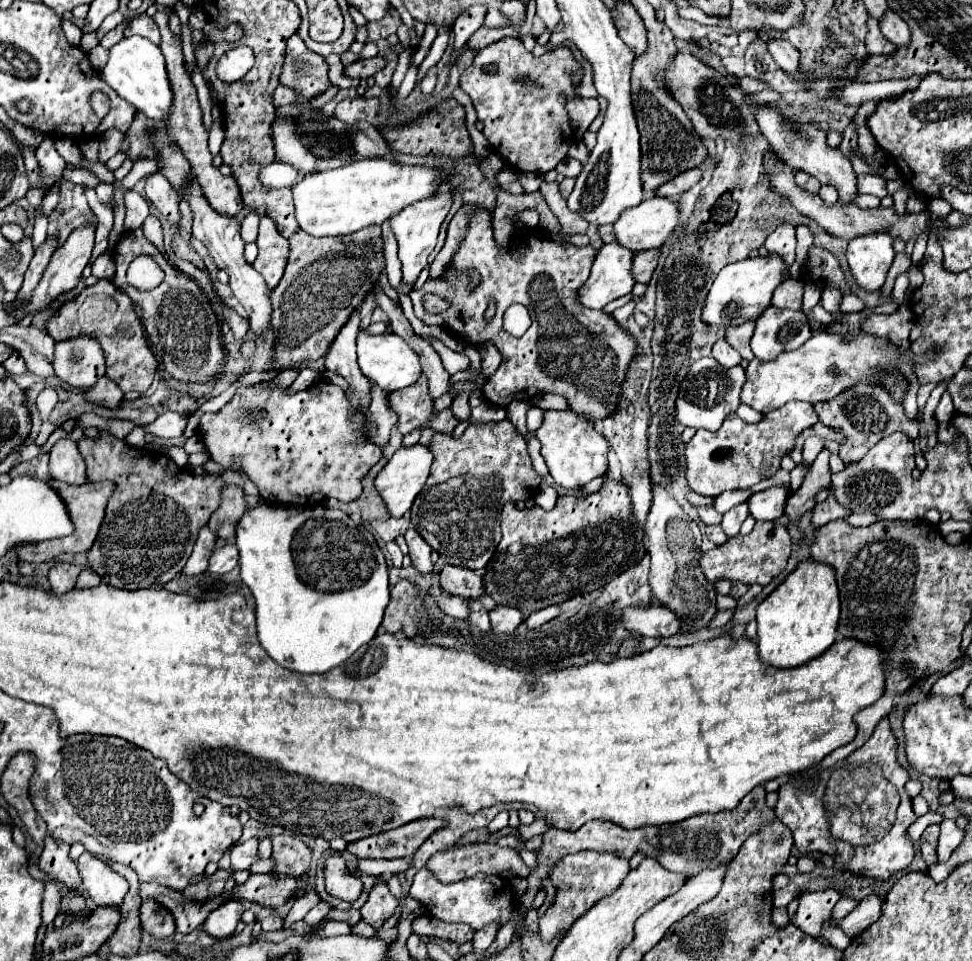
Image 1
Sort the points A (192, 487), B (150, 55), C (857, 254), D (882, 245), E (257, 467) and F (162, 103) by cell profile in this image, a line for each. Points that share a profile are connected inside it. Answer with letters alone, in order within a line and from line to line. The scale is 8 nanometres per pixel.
A
B F
C D
E

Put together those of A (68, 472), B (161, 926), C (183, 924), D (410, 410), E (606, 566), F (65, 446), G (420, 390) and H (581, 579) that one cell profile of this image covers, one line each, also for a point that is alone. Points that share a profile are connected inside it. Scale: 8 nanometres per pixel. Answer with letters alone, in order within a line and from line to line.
A F
B
C
D G
E H

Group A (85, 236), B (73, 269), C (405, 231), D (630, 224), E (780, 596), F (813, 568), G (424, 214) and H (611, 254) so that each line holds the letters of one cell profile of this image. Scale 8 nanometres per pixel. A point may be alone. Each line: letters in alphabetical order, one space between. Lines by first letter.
A B
C G
D
E F
H

